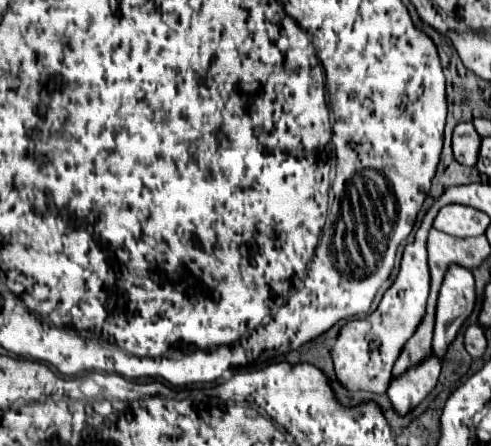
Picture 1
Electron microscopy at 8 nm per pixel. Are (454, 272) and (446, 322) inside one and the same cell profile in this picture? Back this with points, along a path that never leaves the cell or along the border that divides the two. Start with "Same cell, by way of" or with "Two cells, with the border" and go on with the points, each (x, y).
Same cell, by way of (460, 278), (455, 293)

